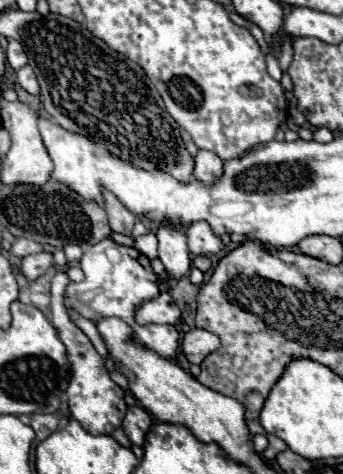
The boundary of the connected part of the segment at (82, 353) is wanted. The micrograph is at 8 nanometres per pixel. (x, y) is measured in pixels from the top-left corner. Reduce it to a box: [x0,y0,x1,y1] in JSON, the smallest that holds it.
[51,272,127,434]

